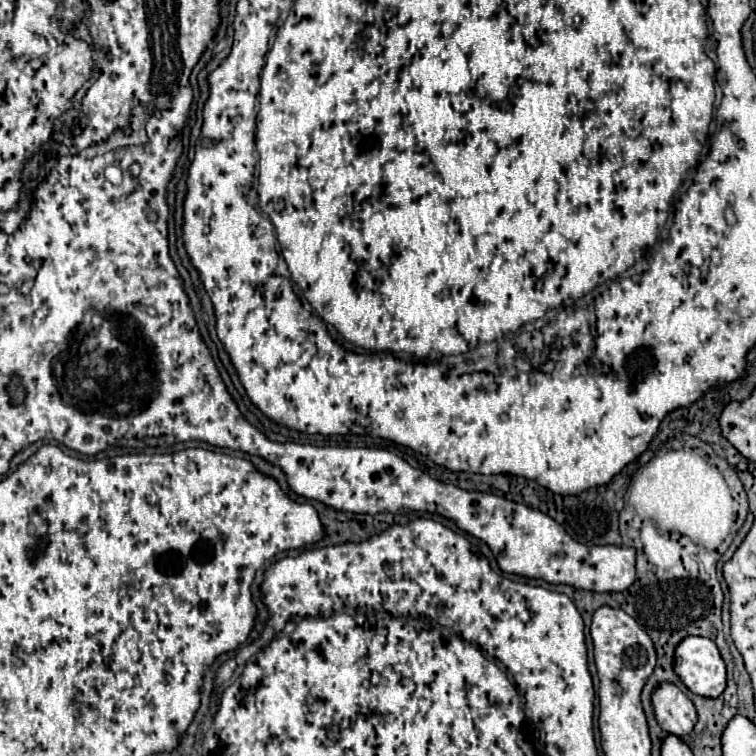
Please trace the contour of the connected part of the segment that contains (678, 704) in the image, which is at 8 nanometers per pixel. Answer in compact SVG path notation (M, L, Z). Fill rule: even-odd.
M668 682L660 684L652 694L652 704L656 720L666 734L674 734L678 738L692 734L698 714L692 700L680 688Z

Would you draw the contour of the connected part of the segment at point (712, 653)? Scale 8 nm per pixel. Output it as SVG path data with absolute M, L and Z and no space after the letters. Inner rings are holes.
M684 638L674 654L674 672L698 696L718 698L726 690L726 664L710 638Z

